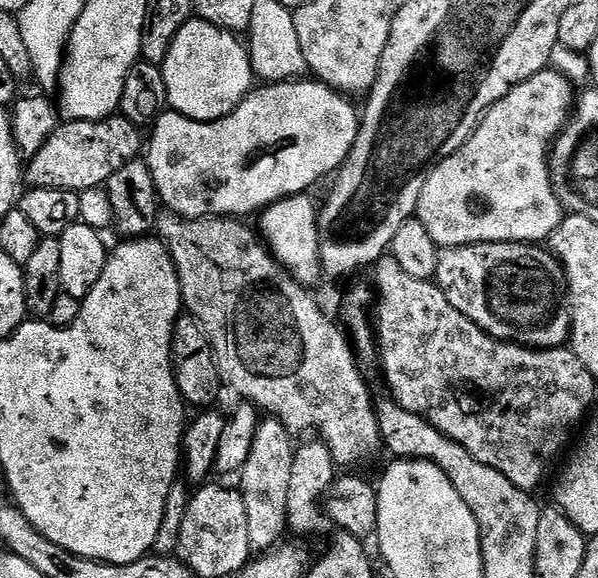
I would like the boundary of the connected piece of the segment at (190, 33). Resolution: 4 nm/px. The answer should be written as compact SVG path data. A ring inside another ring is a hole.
M198 17L179 30L161 64L170 110L199 123L213 123L230 115L247 98L253 87L251 57L248 48L235 39L234 34Z

